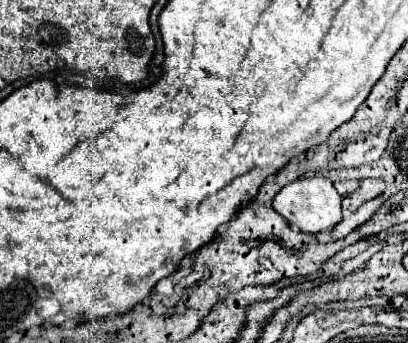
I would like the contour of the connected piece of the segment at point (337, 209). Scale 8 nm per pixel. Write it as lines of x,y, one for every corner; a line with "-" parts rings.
315,176
315,178
299,178
295,182
285,184
273,198
273,208
279,216
287,220
287,224
297,226
301,232
317,234
323,230
333,230
341,222
341,200
343,198
333,188
331,180

